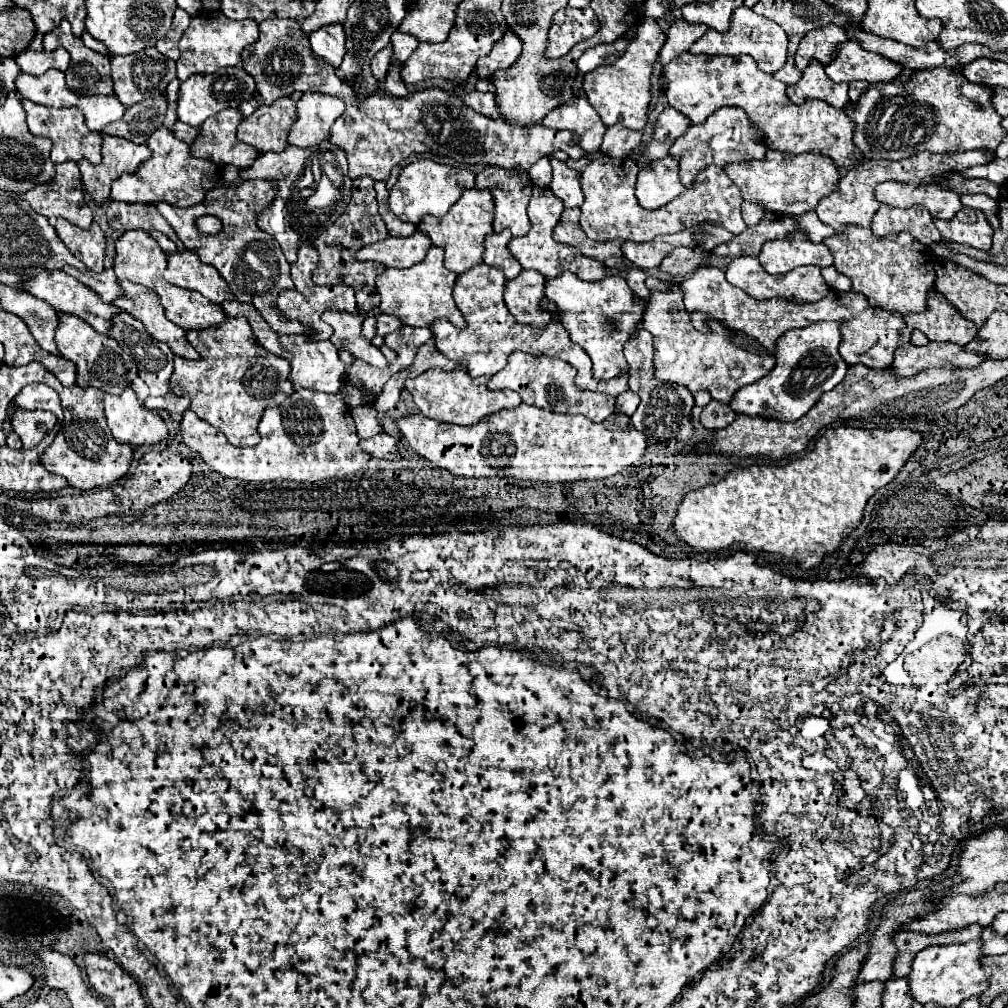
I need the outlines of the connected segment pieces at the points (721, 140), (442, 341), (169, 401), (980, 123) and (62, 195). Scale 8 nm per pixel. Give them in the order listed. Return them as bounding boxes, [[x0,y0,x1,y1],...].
[[669,107,767,187],[431,263,627,397],[145,392,189,416],[847,67,1005,161],[23,161,93,229]]

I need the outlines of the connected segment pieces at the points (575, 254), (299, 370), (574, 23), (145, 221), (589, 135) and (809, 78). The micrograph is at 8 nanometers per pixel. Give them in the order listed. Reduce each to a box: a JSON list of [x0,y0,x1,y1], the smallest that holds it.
[[507,187,607,281],[221,301,343,393],[547,7,599,59],[107,201,185,249],[537,91,605,153],[787,61,849,107]]

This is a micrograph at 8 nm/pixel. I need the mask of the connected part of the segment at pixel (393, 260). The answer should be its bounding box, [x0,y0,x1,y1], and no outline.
[357,229,429,267]

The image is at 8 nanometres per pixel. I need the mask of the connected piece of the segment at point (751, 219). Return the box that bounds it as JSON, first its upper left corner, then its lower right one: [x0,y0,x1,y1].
[743,201,765,229]

